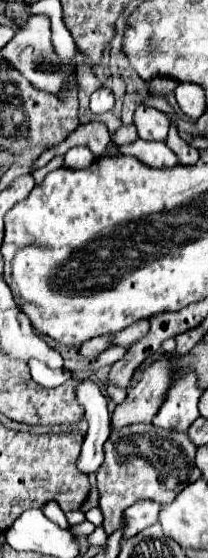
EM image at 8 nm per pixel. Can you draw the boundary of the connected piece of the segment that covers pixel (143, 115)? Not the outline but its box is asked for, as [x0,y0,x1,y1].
[134,105,170,141]

